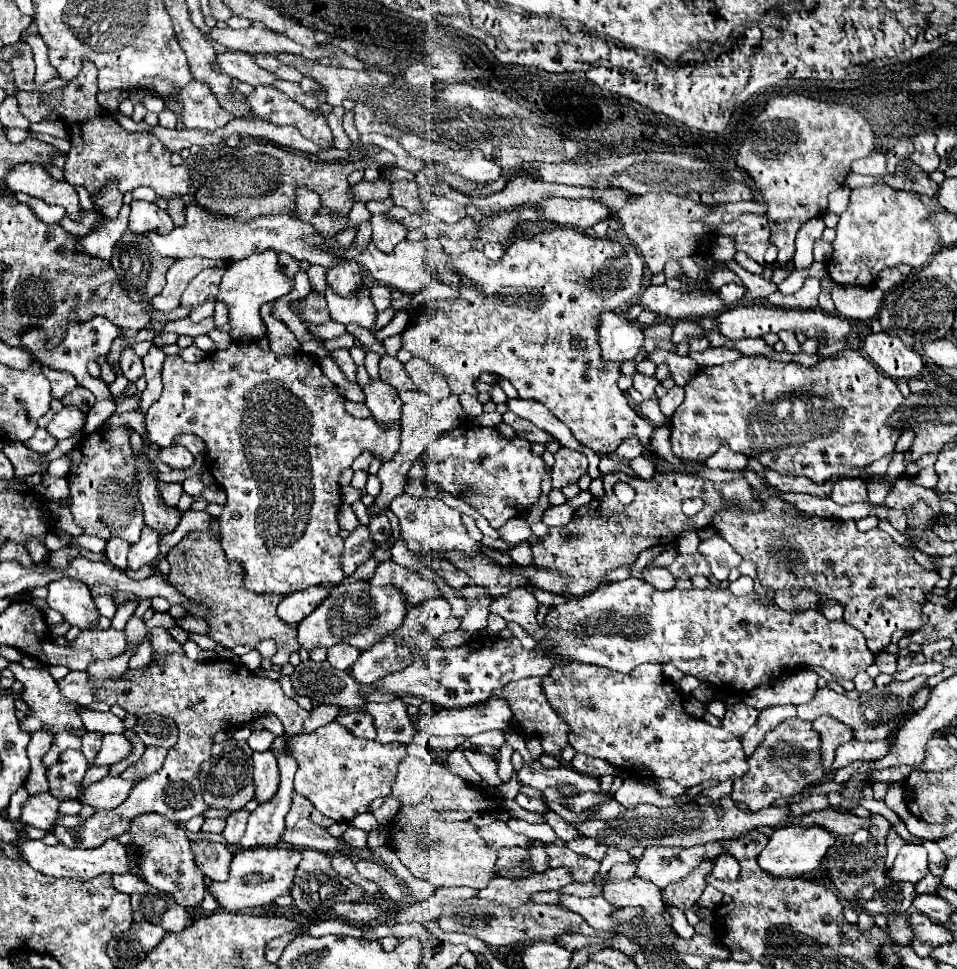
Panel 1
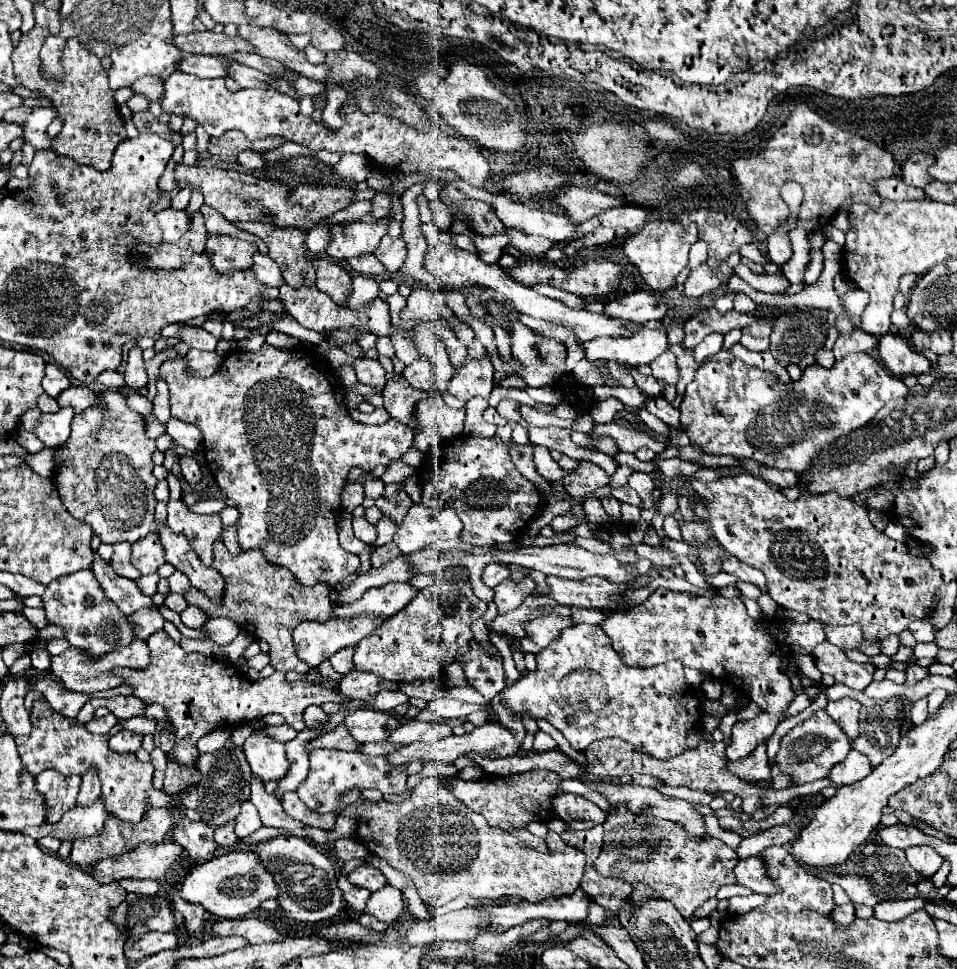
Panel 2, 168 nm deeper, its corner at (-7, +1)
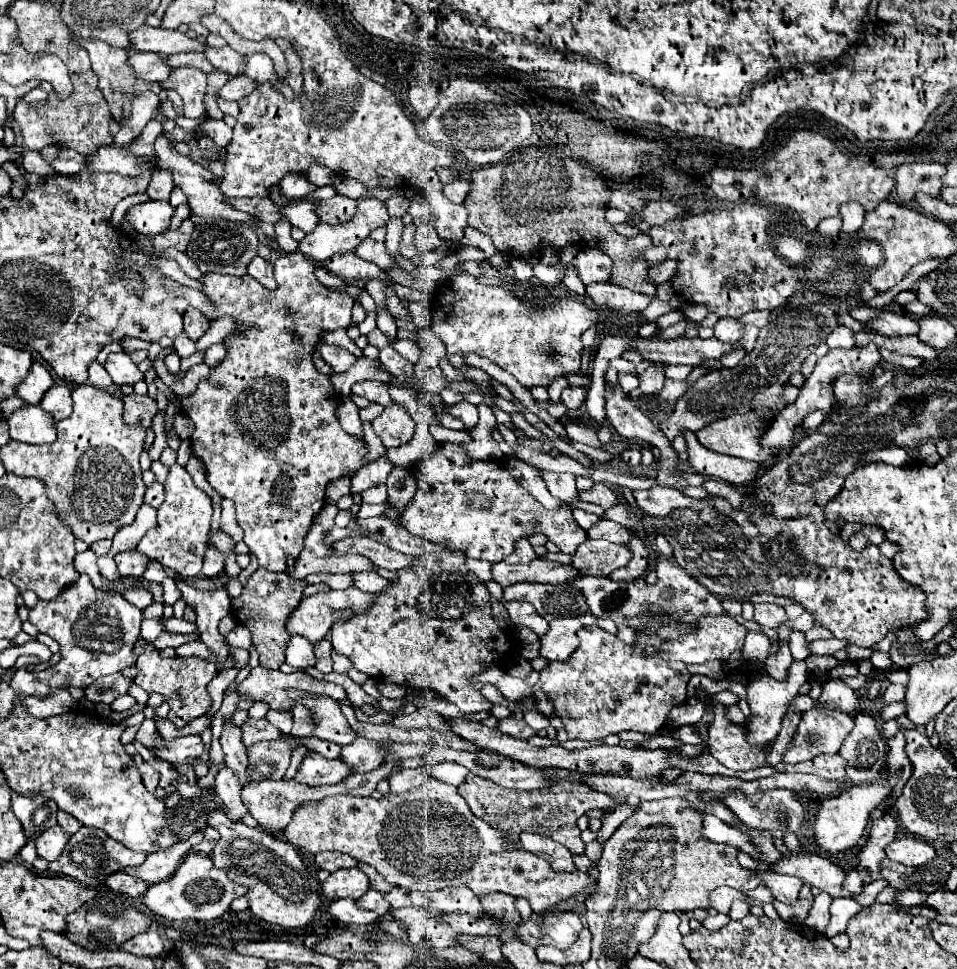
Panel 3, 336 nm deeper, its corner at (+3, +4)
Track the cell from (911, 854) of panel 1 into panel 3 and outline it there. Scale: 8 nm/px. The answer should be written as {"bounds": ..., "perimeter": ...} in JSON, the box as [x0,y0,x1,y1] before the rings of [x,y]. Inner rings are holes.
{"bounds":[886,838,936,866],"perimeter":[[[898,838],[886,846],[886,856],[906,866],[922,866],[936,856],[936,850],[920,838]]]}

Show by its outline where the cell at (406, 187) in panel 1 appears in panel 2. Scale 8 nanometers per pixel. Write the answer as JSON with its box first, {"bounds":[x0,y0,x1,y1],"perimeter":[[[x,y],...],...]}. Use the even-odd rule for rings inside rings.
{"bounds":[370,193,390,217],"perimeter":[[[376,193],[372,199],[372,211],[370,215],[376,215],[376,217],[388,217],[390,215],[390,197],[386,193]]]}

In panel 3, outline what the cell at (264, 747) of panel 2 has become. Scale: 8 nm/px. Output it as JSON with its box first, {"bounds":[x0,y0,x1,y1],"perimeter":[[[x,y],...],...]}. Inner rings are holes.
{"bounds":[242,718,282,750],"perimeter":[[[248,718],[242,724],[242,744],[246,746],[246,750],[256,742],[266,742],[266,740],[276,740],[276,738],[282,738],[282,732],[274,728],[272,724],[268,724],[264,718],[262,720]]]}

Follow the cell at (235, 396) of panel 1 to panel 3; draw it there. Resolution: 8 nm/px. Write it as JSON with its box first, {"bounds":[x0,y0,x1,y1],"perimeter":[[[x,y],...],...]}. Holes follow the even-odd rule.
{"bounds":[178,252,368,572],"perimeter":[[[302,252],[280,256],[274,262],[274,276],[278,282],[274,292],[264,290],[250,274],[208,274],[206,280],[202,280],[204,294],[216,302],[218,312],[252,312],[252,318],[264,318],[264,328],[248,330],[244,338],[230,338],[228,354],[210,370],[210,378],[200,382],[194,394],[178,396],[184,416],[194,422],[190,444],[194,456],[204,462],[206,480],[222,498],[230,498],[236,504],[244,542],[258,556],[260,566],[272,572],[286,572],[286,560],[290,556],[300,556],[304,538],[326,504],[324,492],[328,482],[342,474],[356,472],[368,454],[368,444],[340,426],[336,418],[338,394],[328,376],[320,374],[312,362],[312,350],[324,328],[334,330],[352,324],[354,298],[324,286],[316,278],[316,270],[318,264]]]}

